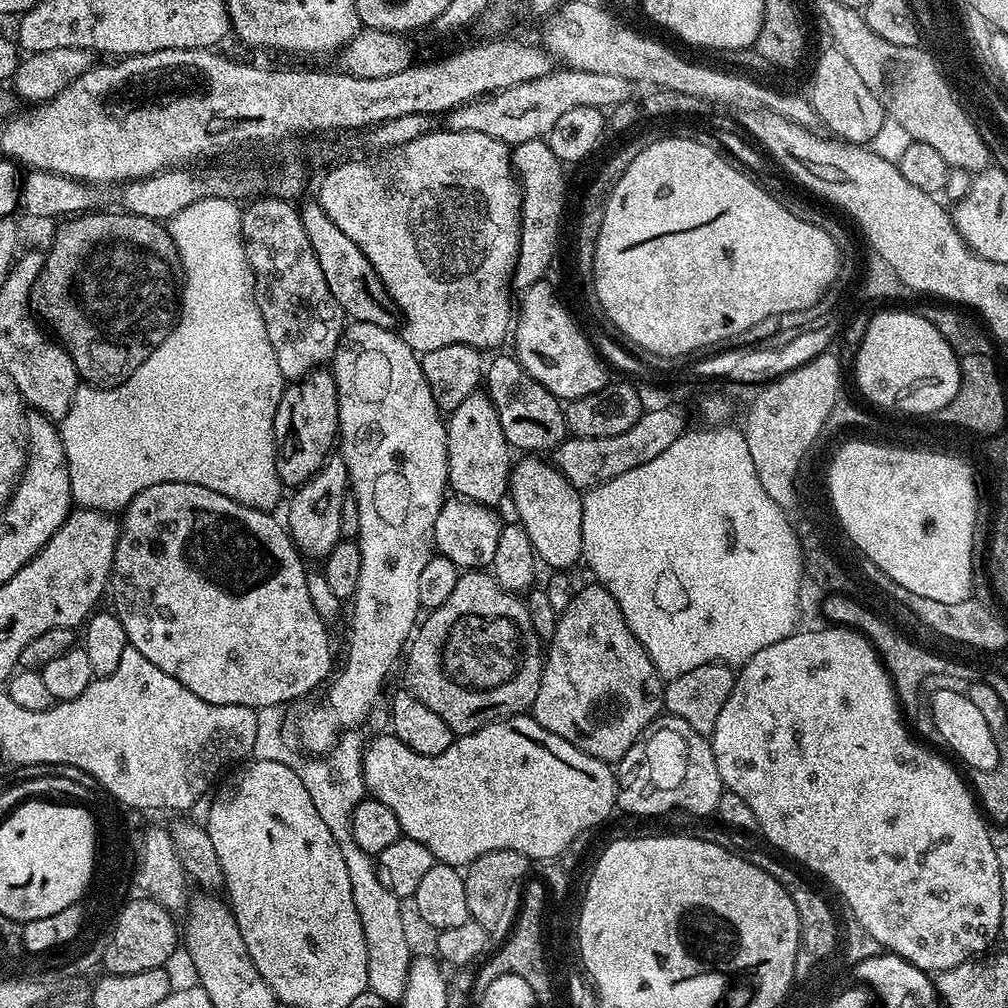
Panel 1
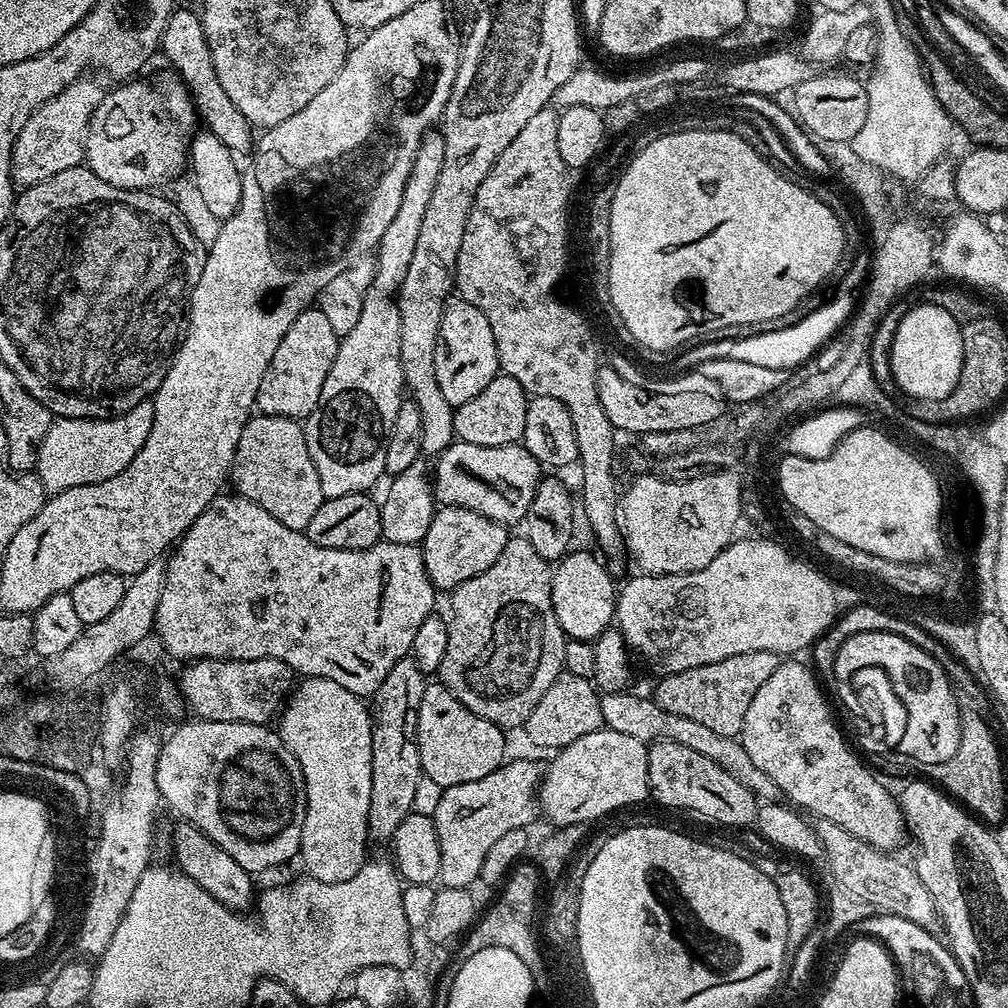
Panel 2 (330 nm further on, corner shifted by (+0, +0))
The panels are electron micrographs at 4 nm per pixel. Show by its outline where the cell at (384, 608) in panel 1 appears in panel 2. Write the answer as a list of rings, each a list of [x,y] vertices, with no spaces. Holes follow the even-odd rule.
[[[310,676],[301,679],[293,687],[286,703],[283,705],[282,711],[279,713],[279,720],[278,731],[282,742],[286,746],[286,750],[290,750],[290,754],[296,759],[304,775],[302,781],[304,789],[304,821],[302,822],[302,838],[300,839],[298,860],[304,863],[305,870],[309,872],[307,875],[312,880],[317,880],[321,884],[346,882],[346,878],[354,878],[354,874],[358,874],[358,870],[362,870],[362,866],[366,862],[364,851],[367,850],[368,844],[370,845],[368,815],[370,814],[370,786],[372,785],[372,718],[369,705],[361,697],[354,695],[350,690],[346,690],[346,686],[338,686],[338,682],[330,682],[326,678]]]

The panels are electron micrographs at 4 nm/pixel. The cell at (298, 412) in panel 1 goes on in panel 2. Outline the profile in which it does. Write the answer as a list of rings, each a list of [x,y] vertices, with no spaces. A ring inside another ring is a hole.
[[[319,306],[298,314],[298,318],[290,322],[290,330],[286,330],[282,342],[278,342],[270,366],[266,366],[266,374],[258,386],[255,411],[265,416],[281,416],[301,422],[307,420],[320,405],[322,382],[326,382],[326,374],[330,374],[330,366],[334,366],[340,342],[341,337],[330,327]]]

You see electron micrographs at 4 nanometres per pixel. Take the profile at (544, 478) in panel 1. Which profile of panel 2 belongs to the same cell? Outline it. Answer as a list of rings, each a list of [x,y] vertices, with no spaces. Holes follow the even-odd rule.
[[[569,551],[552,568],[552,605],[567,639],[592,642],[613,623],[618,584],[590,553],[576,551]]]

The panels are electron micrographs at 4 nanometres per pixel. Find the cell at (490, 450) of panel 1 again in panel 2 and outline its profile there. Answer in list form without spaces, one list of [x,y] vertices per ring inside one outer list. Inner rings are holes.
[[[437,507],[430,530],[426,530],[422,541],[426,574],[437,590],[454,589],[462,582],[482,574],[482,570],[494,566],[494,558],[502,554],[502,546],[506,546],[509,538],[510,532],[505,525],[474,510]]]

